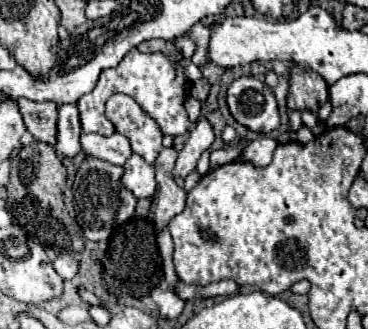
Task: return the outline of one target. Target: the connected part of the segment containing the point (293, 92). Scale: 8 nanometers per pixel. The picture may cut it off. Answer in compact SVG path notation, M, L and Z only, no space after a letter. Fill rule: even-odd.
M294 66L290 72L290 92L288 92L288 108L290 110L310 110L318 112L318 108L328 100L328 86L320 74L314 70L306 70L302 66Z

